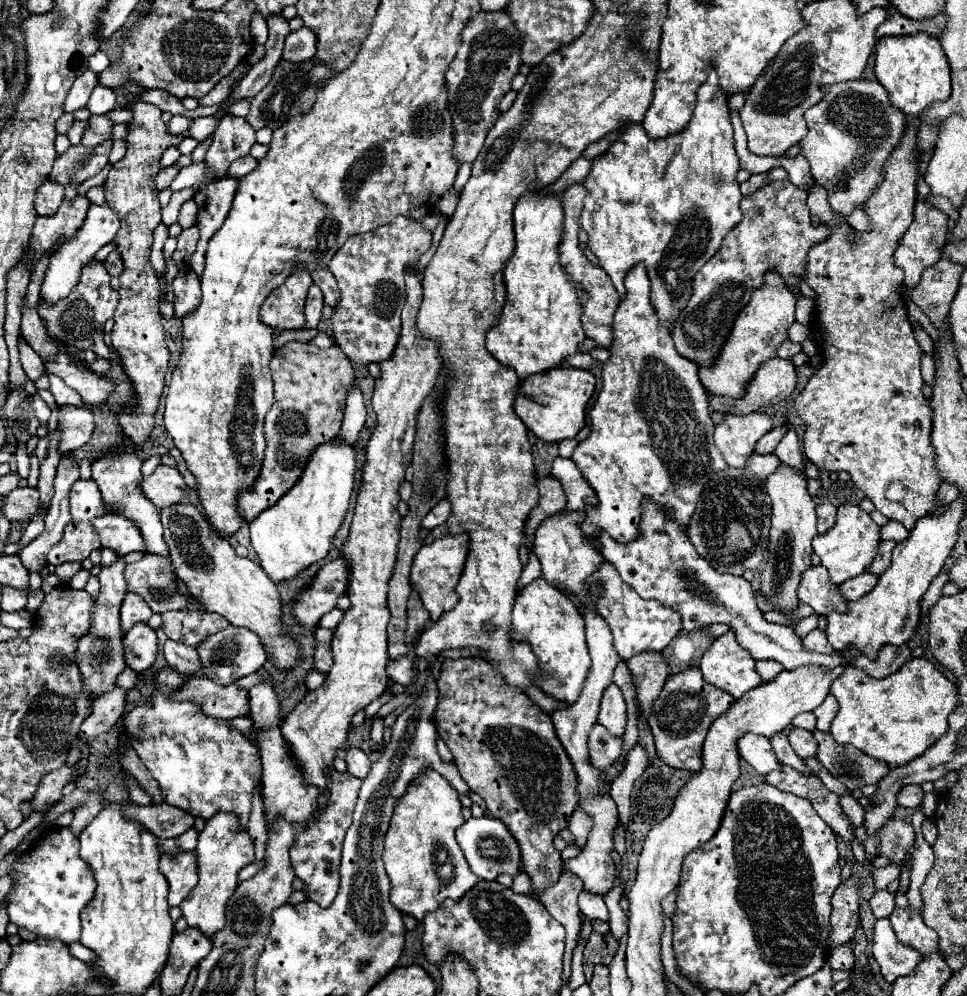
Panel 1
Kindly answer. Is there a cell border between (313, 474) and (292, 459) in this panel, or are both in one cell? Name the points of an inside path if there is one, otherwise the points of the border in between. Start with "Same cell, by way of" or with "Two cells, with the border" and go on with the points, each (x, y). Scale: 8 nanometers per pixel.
Two cells, with the border (248, 523), (258, 517), (262, 511), (275, 505), (296, 485), (308, 461), (310, 461), (312, 453), (320, 445), (329, 443), (332, 439), (337, 438)

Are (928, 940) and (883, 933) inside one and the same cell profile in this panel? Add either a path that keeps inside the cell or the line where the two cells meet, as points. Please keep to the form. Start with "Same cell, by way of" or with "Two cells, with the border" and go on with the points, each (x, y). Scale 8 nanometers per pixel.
Two cells, with the border (889, 918), (901, 943), (910, 945), (912, 949), (916, 949), (921, 955)

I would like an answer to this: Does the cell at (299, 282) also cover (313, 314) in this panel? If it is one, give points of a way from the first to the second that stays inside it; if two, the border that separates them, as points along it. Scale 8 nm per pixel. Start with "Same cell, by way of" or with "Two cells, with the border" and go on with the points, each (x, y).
Two cells, with the border (305, 328), (305, 302), (307, 299), (309, 288), (313, 284)

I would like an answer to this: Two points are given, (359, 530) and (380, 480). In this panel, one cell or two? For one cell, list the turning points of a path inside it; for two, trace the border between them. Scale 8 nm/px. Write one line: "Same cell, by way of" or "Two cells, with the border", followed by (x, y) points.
Same cell, by way of (369, 501)

